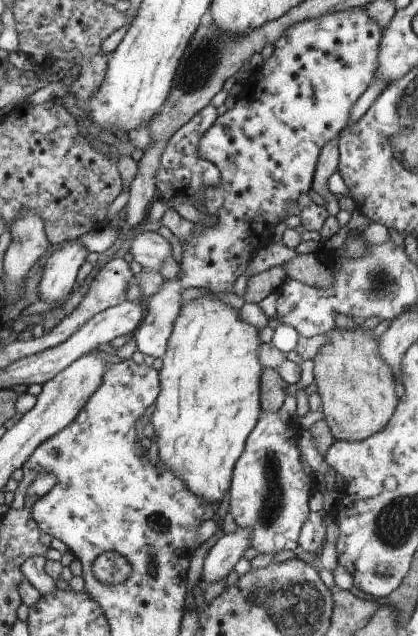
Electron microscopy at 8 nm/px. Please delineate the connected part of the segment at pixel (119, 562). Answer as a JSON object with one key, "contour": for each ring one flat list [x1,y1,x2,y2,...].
{"contour":[[103,552,94,561,94,573,105,585,115,586,132,576,132,565,122,553]]}

